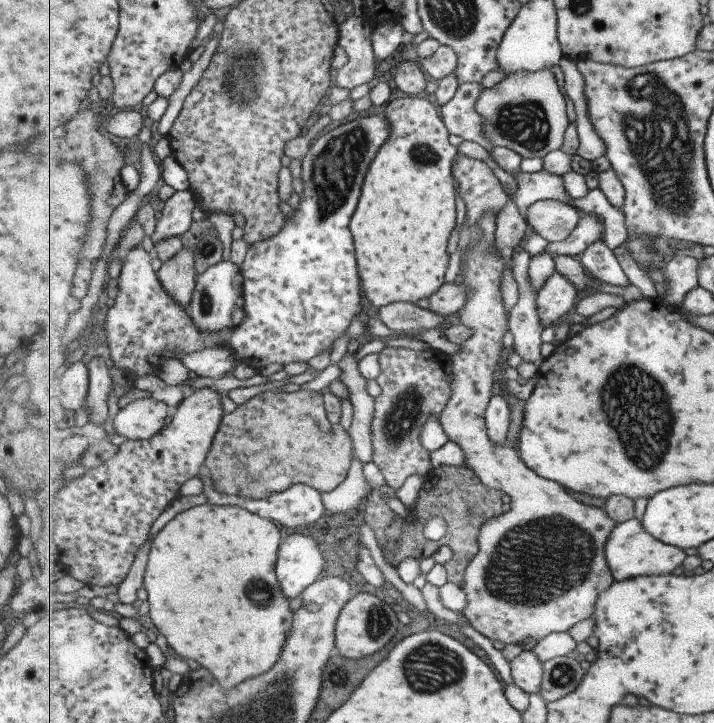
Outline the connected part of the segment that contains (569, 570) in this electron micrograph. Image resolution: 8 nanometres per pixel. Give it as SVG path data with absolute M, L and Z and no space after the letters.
M472 241L472 247L469 250L464 250L462 252L462 257L460 258L461 270L463 270L464 279L462 282L467 286L469 290L469 298L467 298L467 304L458 312L458 322L469 326L473 330L473 336L465 341L465 344L461 345L461 350L450 358L450 370L453 376L451 380L451 390L453 390L453 396L449 400L449 404L443 410L443 414L440 416L440 421L442 422L443 428L447 431L449 438L454 443L461 446L462 451L465 452L467 456L467 462L465 465L475 474L478 478L488 487L496 488L497 491L503 491L507 494L508 501L510 503L510 509L506 513L502 513L501 516L496 516L488 520L483 526L478 538L478 544L480 545L480 551L476 554L475 558L469 563L467 567L467 572L464 576L464 582L462 587L467 594L467 608L463 615L468 619L468 623L476 631L486 636L491 641L497 640L503 642L504 644L522 644L523 640L529 640L535 638L535 640L543 640L546 636L551 633L563 632L571 630L578 622L587 620L587 618L592 618L597 610L597 603L599 602L599 596L603 596L603 592L607 592L607 589L616 581L609 566L607 566L607 558L605 558L605 544L607 544L607 538L609 534L615 532L615 525L617 522L607 514L606 509L603 507L589 506L575 500L567 490L565 486L561 486L559 482L549 480L545 477L539 476L538 473L529 468L525 461L522 460L518 449L509 446L497 446L493 440L491 440L490 432L487 428L486 423L486 410L490 406L491 396L493 396L493 386L495 386L495 381L500 375L502 370L503 362L508 351L505 350L505 342L503 342L503 334L507 334L510 331L510 311L505 308L505 300L503 300L503 292L501 292L501 286L503 286L503 276L505 276L505 270L507 270L507 262L503 258L503 254L495 248L495 245L487 246L485 248L483 244Z

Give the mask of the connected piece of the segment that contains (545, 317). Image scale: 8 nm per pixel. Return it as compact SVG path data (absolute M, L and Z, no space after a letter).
M555 271L537 294L537 314L541 316L543 328L551 327L555 320L571 312L571 308L577 304L577 298L579 291L571 284L571 280Z

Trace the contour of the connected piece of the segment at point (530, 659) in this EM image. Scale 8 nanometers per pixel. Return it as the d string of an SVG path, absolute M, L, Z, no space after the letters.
M531 649L523 651L510 662L511 676L514 684L529 694L542 696L543 692L543 660Z

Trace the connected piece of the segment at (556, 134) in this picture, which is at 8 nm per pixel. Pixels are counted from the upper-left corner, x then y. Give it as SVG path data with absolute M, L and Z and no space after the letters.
M552 69L523 70L507 75L497 86L485 89L475 110L487 120L483 124L483 132L495 147L511 148L523 158L545 158L561 149L571 124L567 97Z

